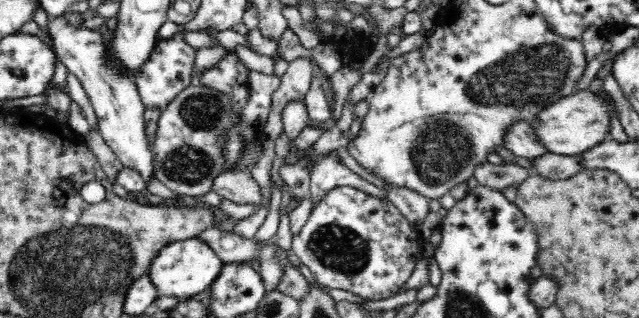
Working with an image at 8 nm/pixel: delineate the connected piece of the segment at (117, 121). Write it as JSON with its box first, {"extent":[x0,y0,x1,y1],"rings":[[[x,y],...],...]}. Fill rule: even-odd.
{"extent":[49,17,154,185],"rings":[[[63,17],[49,18],[50,22],[50,38],[54,43],[56,54],[65,64],[67,70],[71,74],[75,74],[82,87],[84,88],[90,102],[94,108],[95,114],[98,117],[99,132],[104,138],[106,144],[117,155],[117,159],[123,163],[123,167],[130,168],[140,174],[140,177],[147,185],[154,176],[154,150],[149,147],[149,135],[147,135],[147,127],[145,127],[143,99],[139,94],[136,83],[132,81],[133,76],[124,74],[120,68],[116,68],[108,58],[106,58],[106,31],[89,30],[72,26],[67,19]]]}

